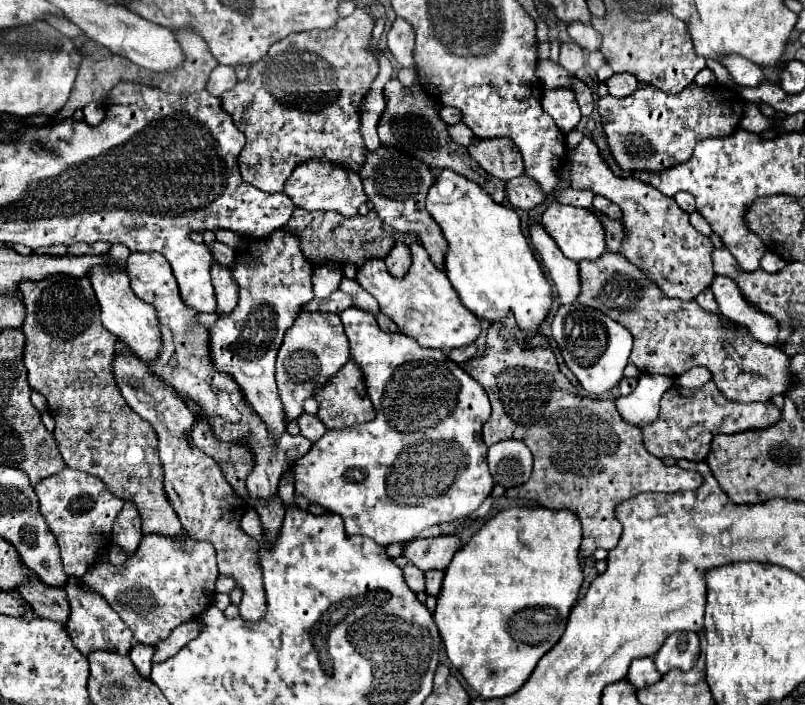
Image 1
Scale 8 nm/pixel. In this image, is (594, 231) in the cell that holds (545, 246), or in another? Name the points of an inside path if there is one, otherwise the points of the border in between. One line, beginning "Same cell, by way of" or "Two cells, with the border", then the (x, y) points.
Two cells, with the border (541, 212), (541, 221), (545, 231), (556, 241), (558, 248), (564, 253), (566, 258), (578, 263)

